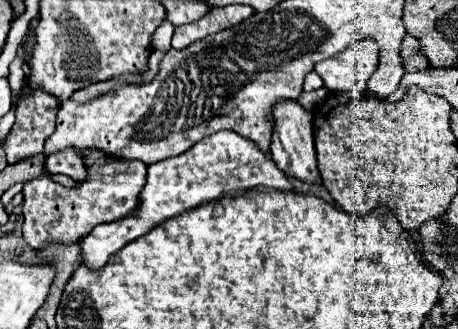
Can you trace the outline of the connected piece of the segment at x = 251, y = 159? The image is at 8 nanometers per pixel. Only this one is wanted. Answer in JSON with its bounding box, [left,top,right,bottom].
[78,131,296,269]

